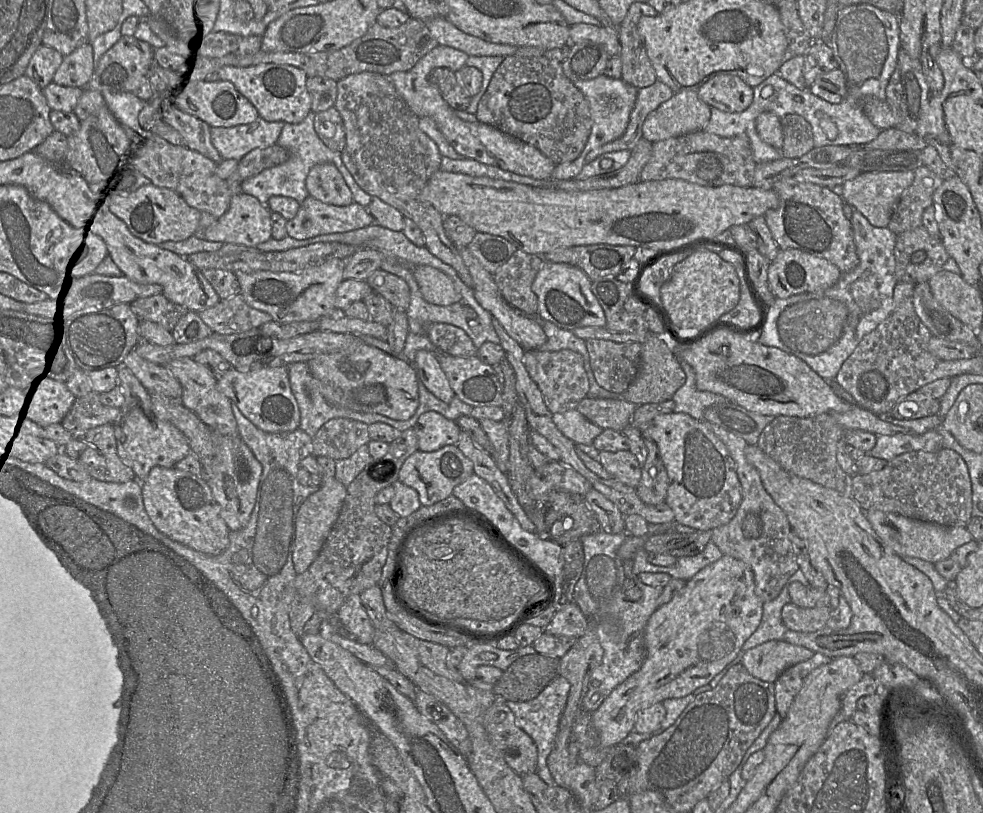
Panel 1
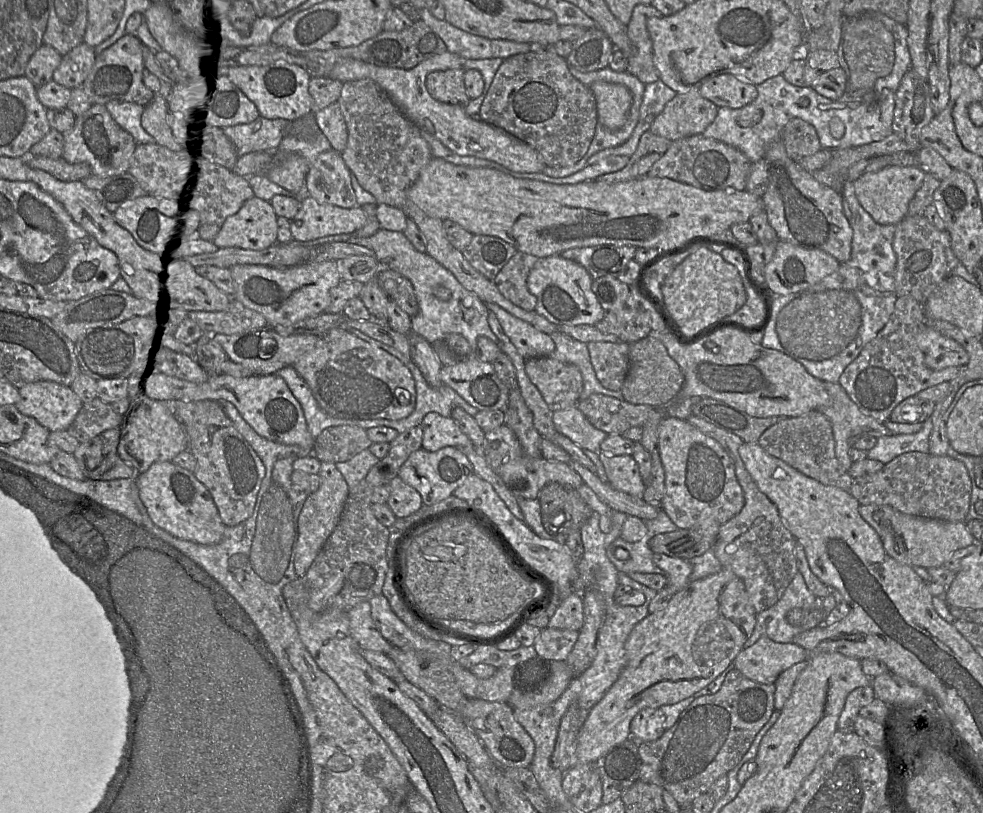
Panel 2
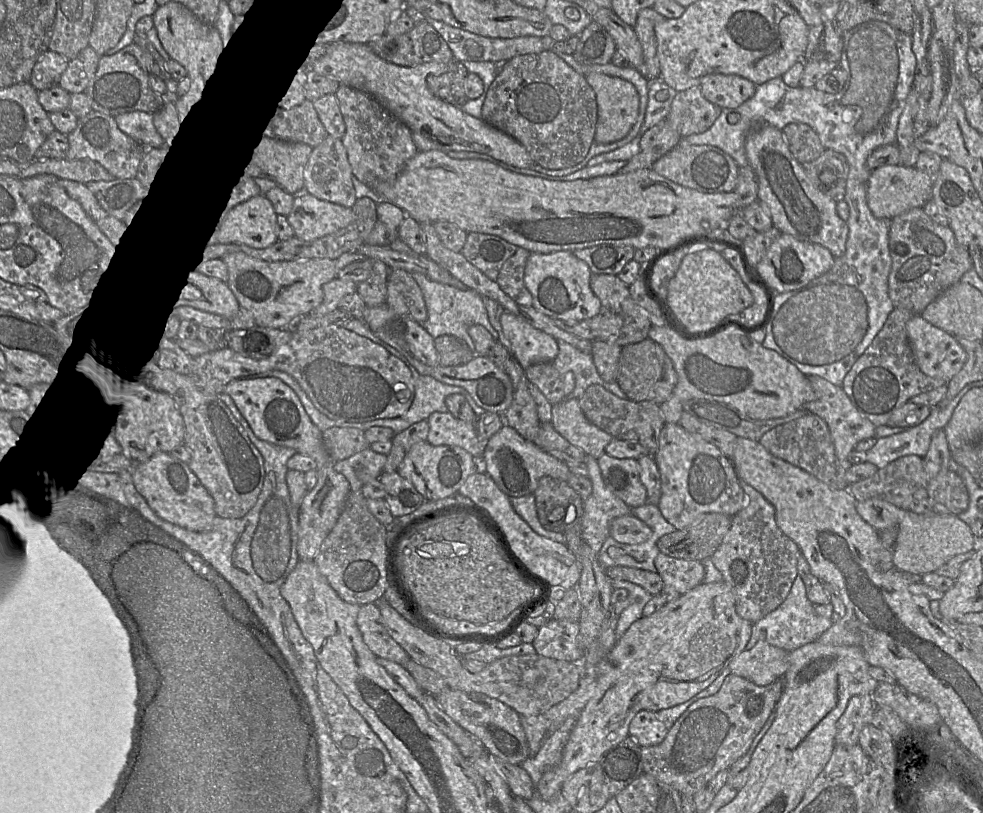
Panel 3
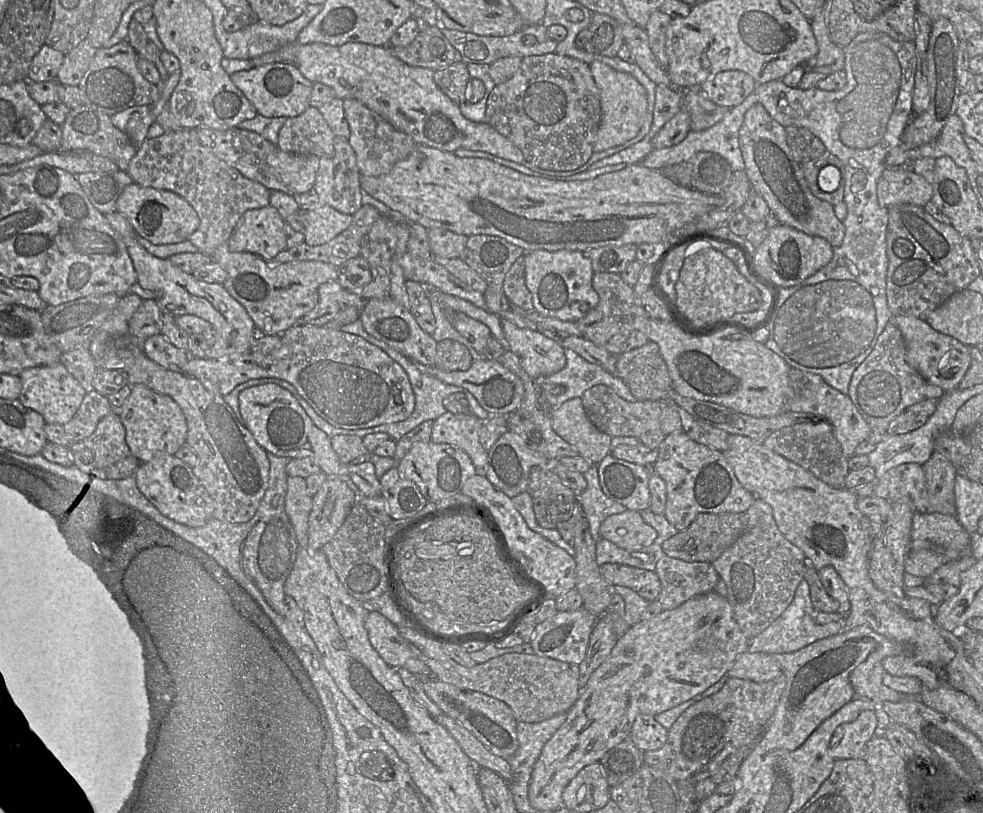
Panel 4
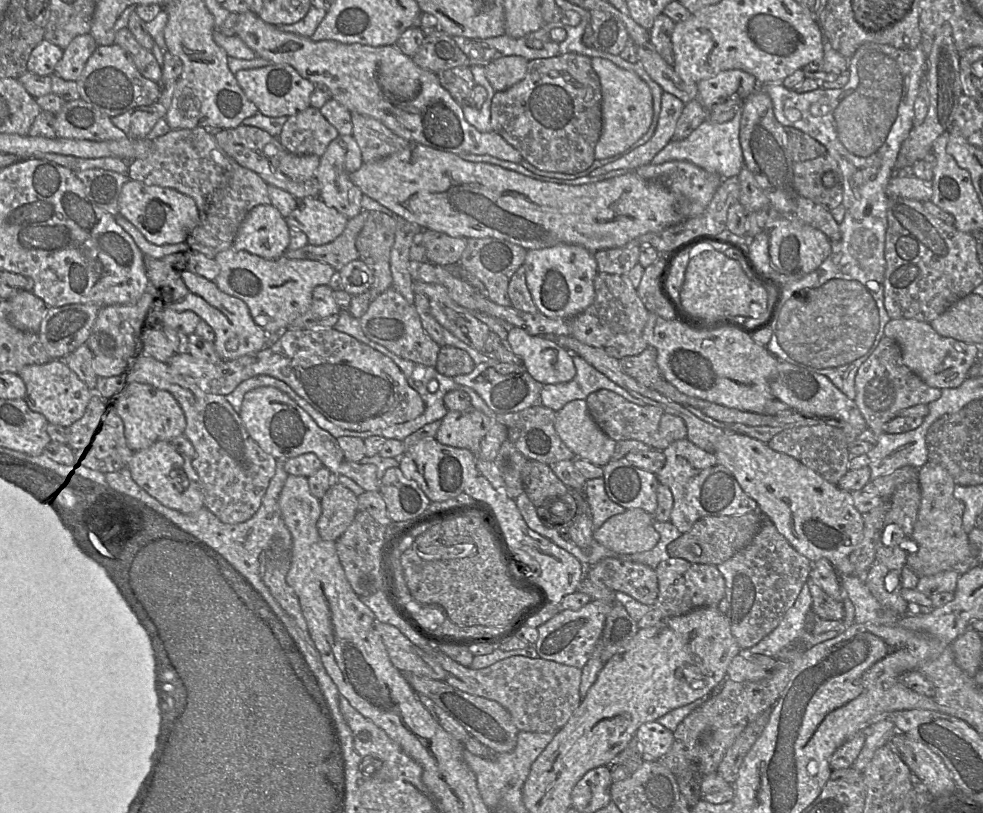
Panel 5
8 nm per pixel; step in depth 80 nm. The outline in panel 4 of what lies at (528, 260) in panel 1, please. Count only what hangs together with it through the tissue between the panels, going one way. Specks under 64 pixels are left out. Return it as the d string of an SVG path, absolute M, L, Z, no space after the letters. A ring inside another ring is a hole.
M520 256L510 267L503 281L503 290L514 306L534 310L533 298L525 284L525 257Z

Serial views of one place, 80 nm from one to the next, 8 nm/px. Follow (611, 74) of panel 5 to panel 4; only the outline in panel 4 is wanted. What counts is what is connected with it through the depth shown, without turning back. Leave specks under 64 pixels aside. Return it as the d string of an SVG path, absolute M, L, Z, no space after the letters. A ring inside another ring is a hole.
M598 60L590 64L590 69L600 92L601 102L601 121L593 151L601 152L620 146L638 134L647 112L647 93L632 75L618 72Z

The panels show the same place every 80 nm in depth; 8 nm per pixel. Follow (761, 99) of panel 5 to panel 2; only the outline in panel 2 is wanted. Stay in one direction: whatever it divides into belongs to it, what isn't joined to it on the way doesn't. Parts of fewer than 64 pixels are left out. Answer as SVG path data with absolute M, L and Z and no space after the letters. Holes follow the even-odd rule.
M781 139L767 147L764 159L768 164L768 186L762 196L763 210L779 241L822 250L839 263L848 261L853 230L843 213L841 193L819 183L811 172L789 158Z

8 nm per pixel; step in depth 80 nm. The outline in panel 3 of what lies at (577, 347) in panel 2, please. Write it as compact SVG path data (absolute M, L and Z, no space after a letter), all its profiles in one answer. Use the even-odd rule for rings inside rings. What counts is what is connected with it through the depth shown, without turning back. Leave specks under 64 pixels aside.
M562 340L556 341L559 351L552 361L553 365L560 372L572 372L575 377L574 390L563 401L579 400L585 390L591 385L601 385L619 398L628 399L617 381L606 382L600 377L591 354L586 354Z

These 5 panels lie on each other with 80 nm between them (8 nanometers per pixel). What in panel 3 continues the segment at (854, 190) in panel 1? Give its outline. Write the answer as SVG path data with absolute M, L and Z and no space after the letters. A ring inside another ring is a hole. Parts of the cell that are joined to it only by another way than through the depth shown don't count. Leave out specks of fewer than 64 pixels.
M884 166L871 171L867 182L867 203L876 218L892 219L915 207L923 207L931 199L933 181L914 166Z

